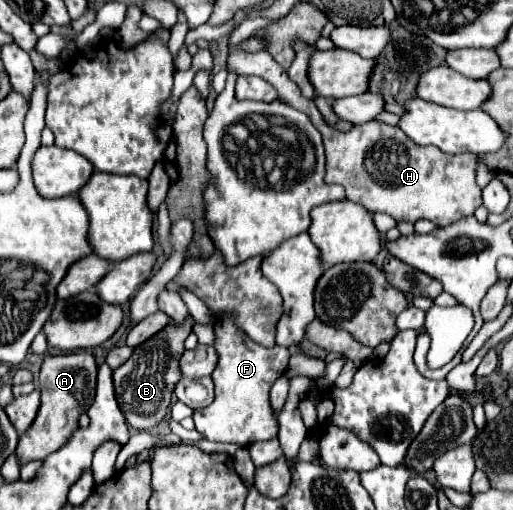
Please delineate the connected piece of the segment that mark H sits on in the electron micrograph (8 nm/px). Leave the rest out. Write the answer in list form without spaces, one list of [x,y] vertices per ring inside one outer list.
[[[238,51],[228,57],[228,65],[238,75],[258,75],[258,77],[266,79],[270,85],[276,87],[280,101],[304,111],[312,119],[314,127],[322,135],[324,149],[326,149],[326,177],[324,177],[324,181],[342,185],[346,189],[346,199],[364,205],[372,213],[388,213],[396,221],[416,223],[418,219],[428,219],[428,221],[436,223],[438,227],[452,225],[452,223],[460,221],[462,217],[472,215],[476,211],[476,207],[482,205],[482,191],[476,185],[476,159],[478,159],[476,155],[472,155],[472,153],[448,155],[432,145],[420,147],[420,145],[412,143],[412,139],[408,139],[408,135],[404,135],[404,131],[400,131],[400,127],[392,127],[392,125],[386,125],[380,121],[368,121],[362,125],[354,125],[346,133],[336,131],[334,127],[328,127],[328,123],[324,123],[324,117],[320,115],[316,103],[310,99],[304,99],[300,95],[300,89],[296,87],[296,83],[288,77],[288,73],[266,51],[260,51],[260,53]]]

